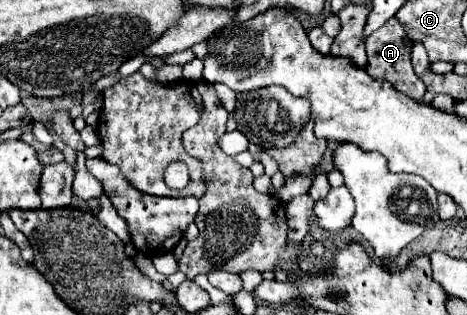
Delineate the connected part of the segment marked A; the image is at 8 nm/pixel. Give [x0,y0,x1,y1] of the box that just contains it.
[365,16,425,102]

